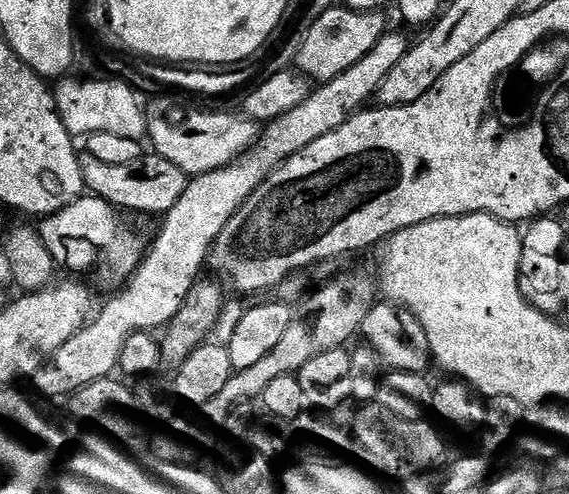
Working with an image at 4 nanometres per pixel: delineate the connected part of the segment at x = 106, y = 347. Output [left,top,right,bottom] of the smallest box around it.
[31,31,409,396]

